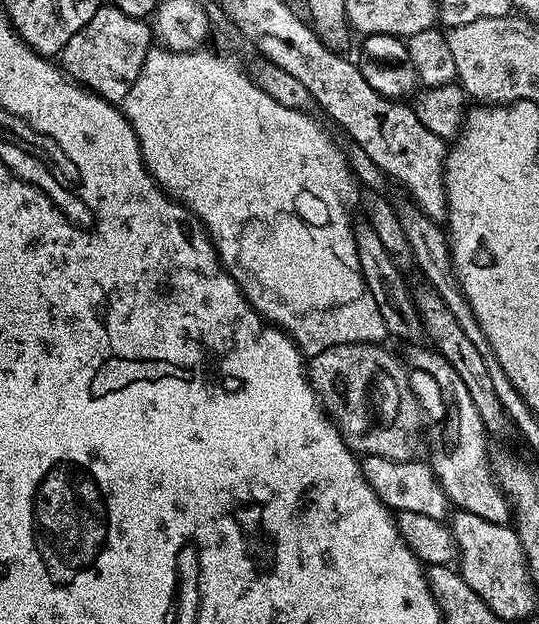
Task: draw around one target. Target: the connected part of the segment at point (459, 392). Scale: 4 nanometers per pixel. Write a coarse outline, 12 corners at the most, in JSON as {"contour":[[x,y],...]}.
{"contour":[[430,346],[406,362],[435,379],[447,448],[433,470],[458,510],[510,524],[489,434],[453,365]]}

